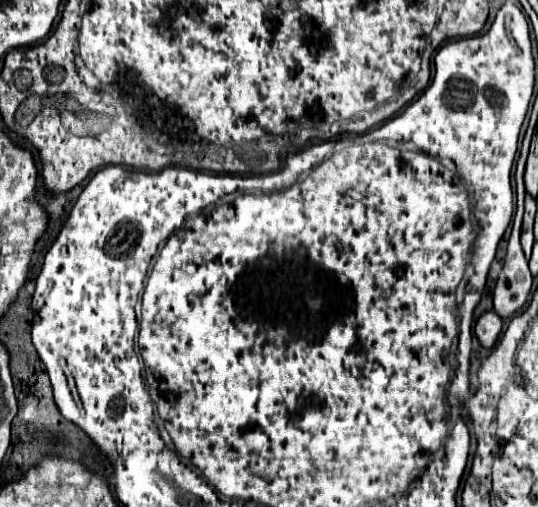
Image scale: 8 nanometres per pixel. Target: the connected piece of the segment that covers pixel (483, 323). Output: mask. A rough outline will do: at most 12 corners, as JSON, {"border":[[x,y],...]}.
{"border":[[485,312],[475,324],[481,346],[491,350],[499,338],[503,320]]}

